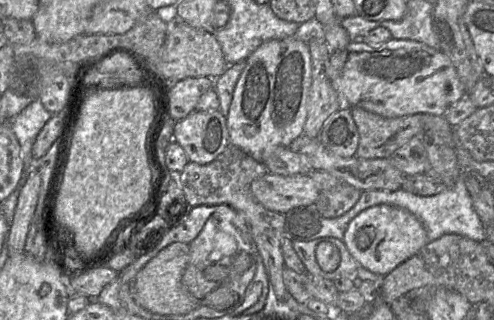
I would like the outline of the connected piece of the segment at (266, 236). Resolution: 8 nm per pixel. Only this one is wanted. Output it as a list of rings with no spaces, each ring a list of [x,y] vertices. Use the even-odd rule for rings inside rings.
[[[229,143],[225,150],[217,156],[217,158],[204,165],[200,165],[195,162],[189,161],[184,167],[183,171],[179,175],[175,175],[178,182],[183,189],[186,201],[192,206],[211,206],[224,204],[232,209],[238,211],[238,213],[245,219],[247,225],[250,228],[253,240],[256,244],[258,252],[262,258],[266,273],[268,275],[269,285],[275,291],[275,295],[278,300],[286,300],[290,297],[290,293],[284,284],[282,273],[285,268],[283,254],[281,250],[281,242],[284,238],[284,226],[285,226],[285,214],[278,213],[266,209],[261,203],[259,203],[251,192],[251,183],[262,177],[263,175],[269,173],[267,167],[263,162],[256,161],[249,154],[245,153],[243,150],[237,146]]]

